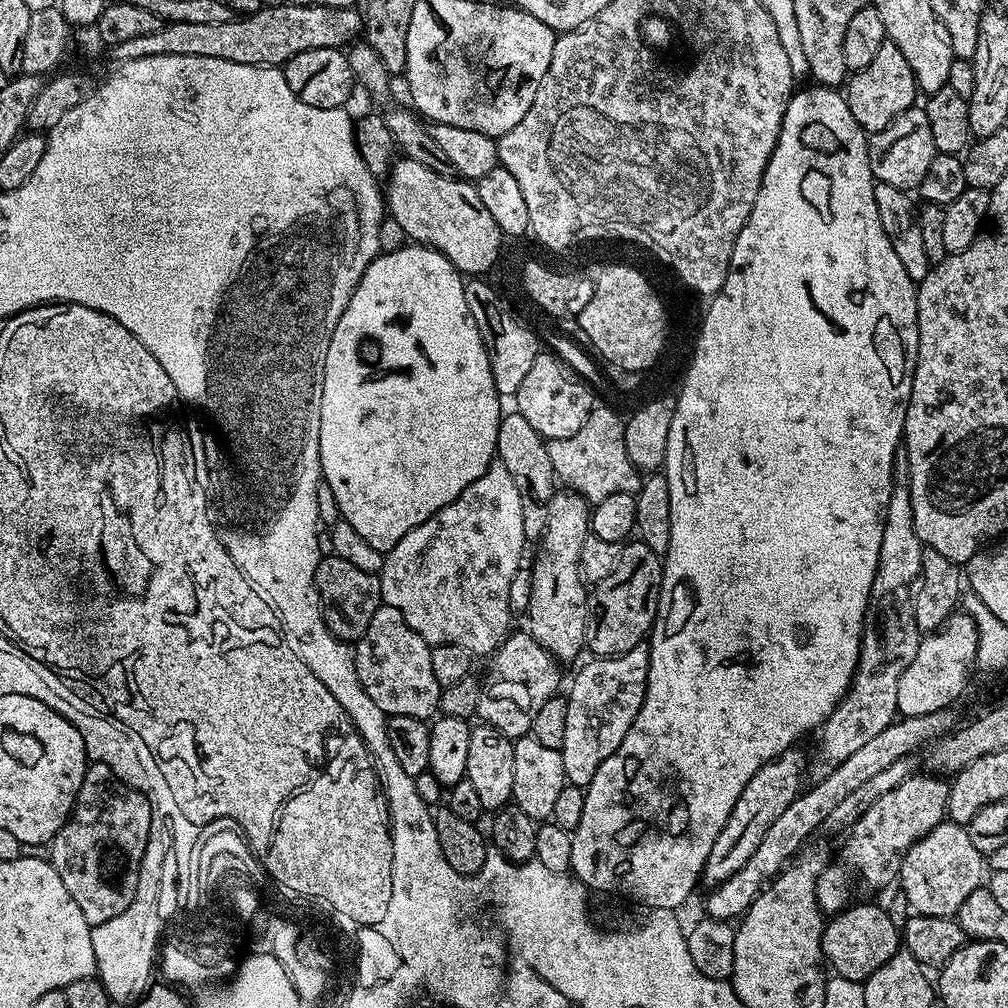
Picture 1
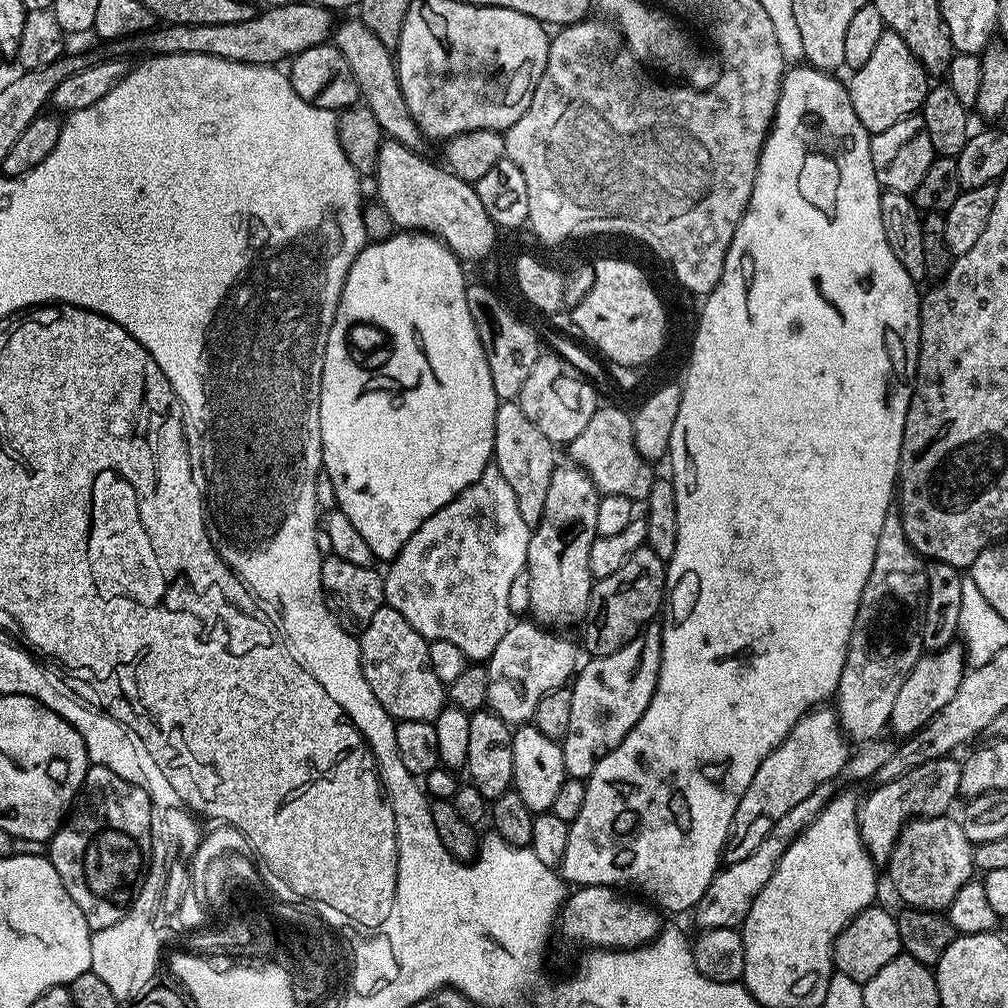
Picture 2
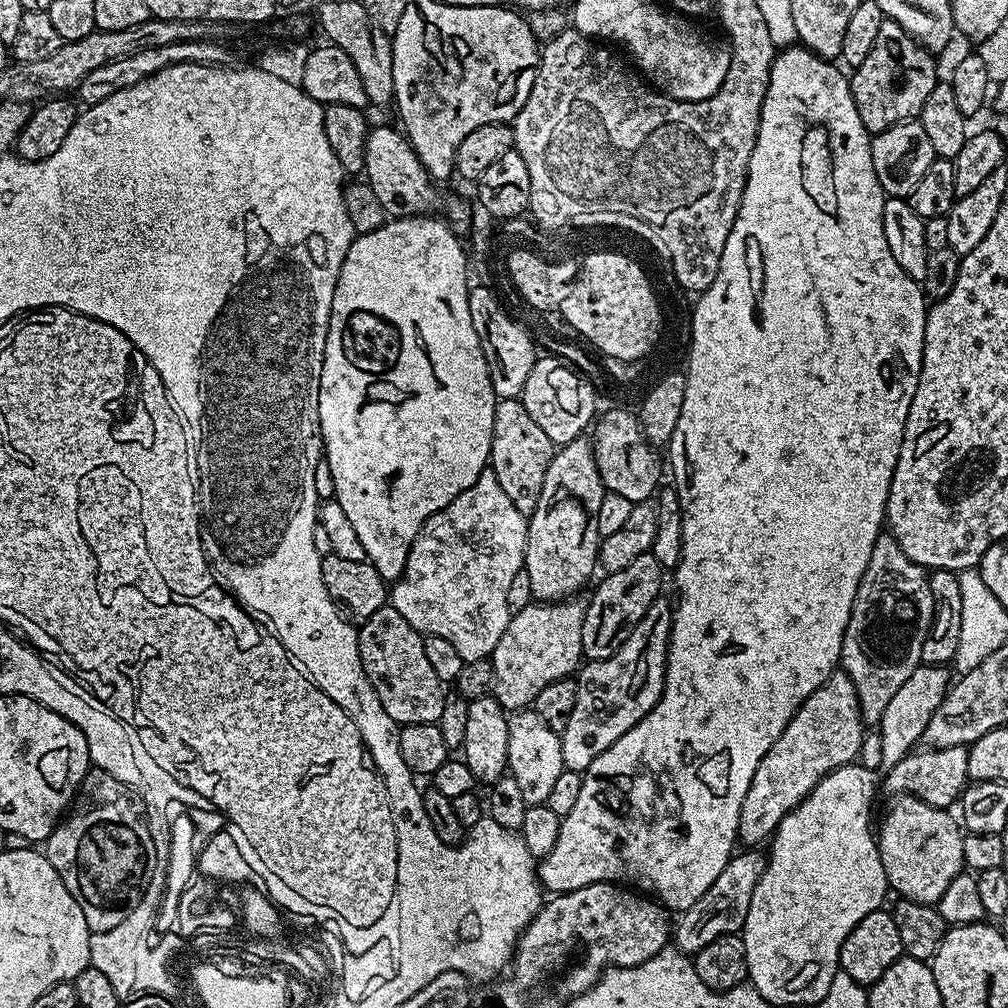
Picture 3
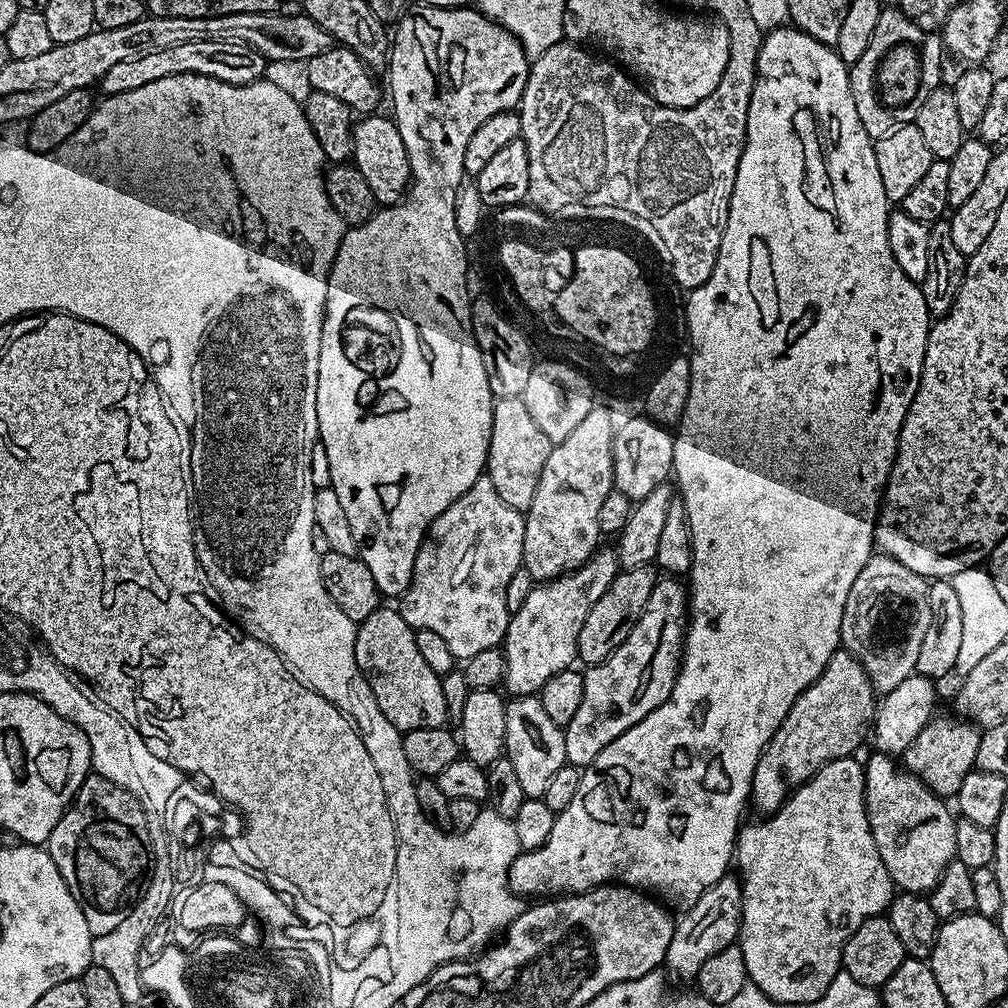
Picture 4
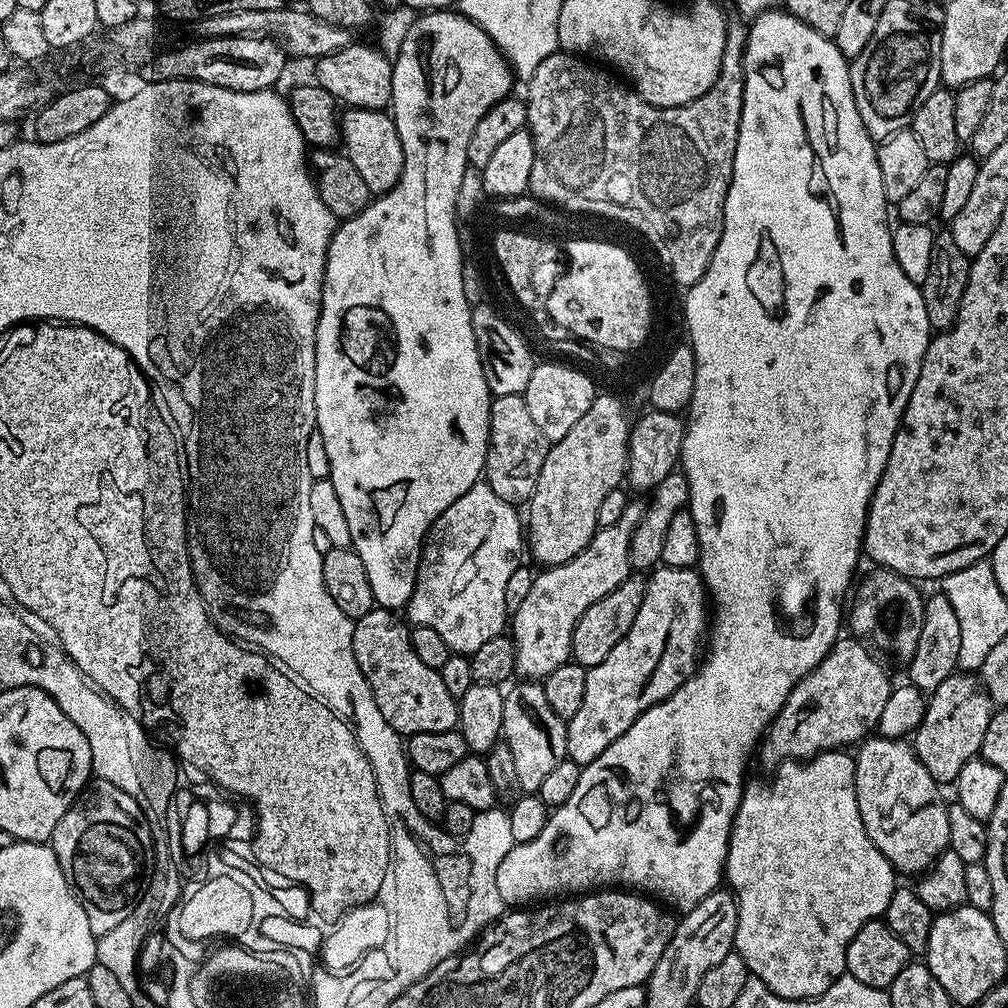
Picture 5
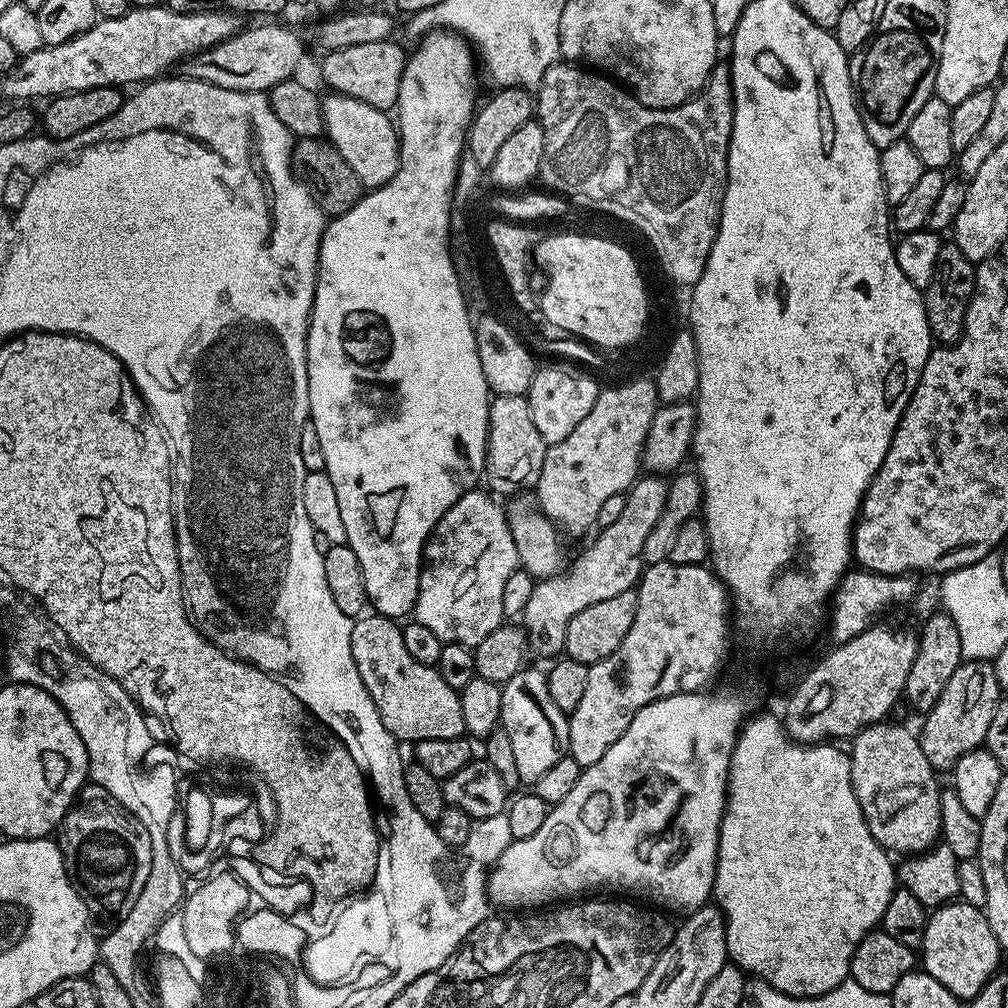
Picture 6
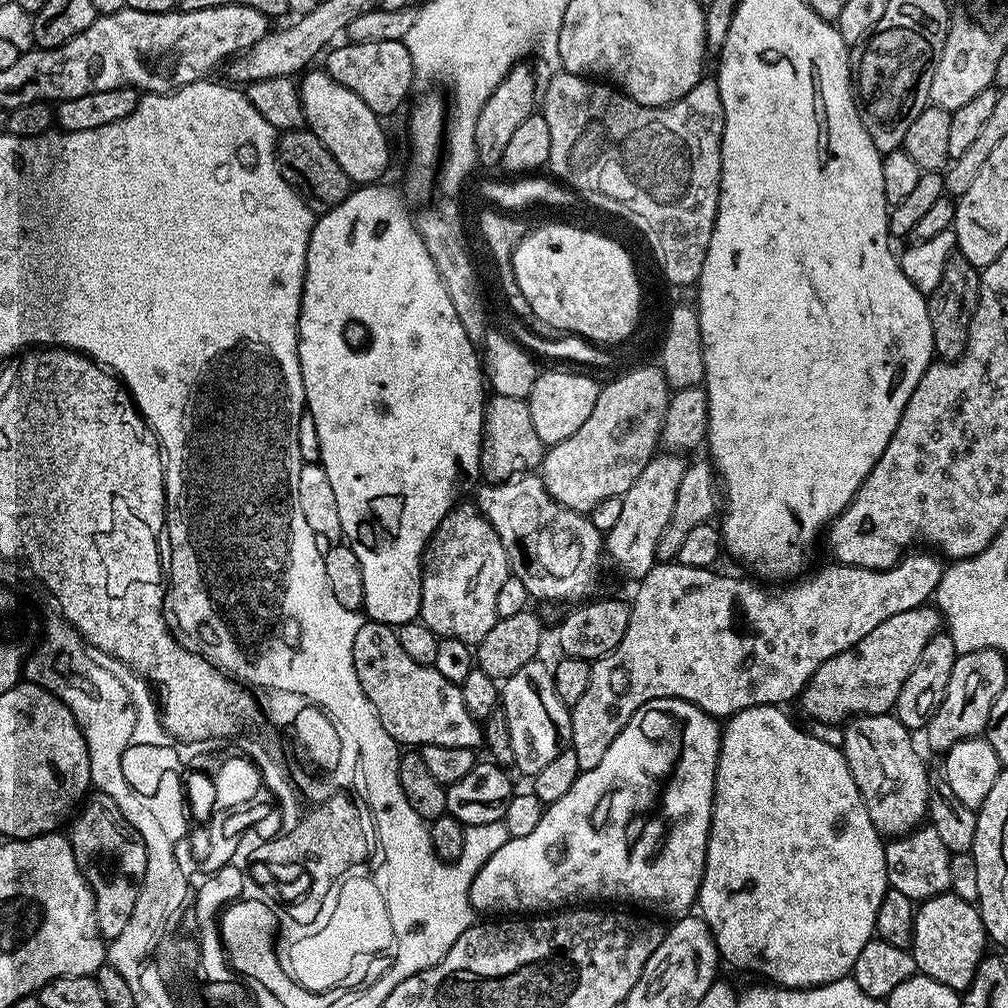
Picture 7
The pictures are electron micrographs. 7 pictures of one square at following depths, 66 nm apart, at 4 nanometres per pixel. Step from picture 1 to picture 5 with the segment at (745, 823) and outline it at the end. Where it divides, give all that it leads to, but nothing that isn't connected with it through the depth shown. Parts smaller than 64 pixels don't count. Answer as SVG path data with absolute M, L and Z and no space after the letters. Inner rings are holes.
M856 638L844 639L837 639L836 645L828 651L826 658L822 658L822 662L818 662L816 669L796 683L794 690L790 690L782 710L772 721L772 727L768 729L758 748L758 760L760 756L761 762L769 770L775 769L785 760L810 760L819 752L844 750L849 747L847 744L859 745L879 725L882 710L886 707L886 698L890 698L894 681L888 677L883 662L875 656L877 653L867 643Z

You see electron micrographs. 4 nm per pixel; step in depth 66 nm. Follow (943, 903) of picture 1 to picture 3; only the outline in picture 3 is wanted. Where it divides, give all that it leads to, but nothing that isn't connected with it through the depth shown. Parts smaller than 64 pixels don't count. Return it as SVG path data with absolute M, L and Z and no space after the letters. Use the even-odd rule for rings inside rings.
M900 794L896 800L884 812L884 821L878 824L878 843L880 845L880 857L882 858L882 870L886 870L888 887L897 897L918 902L919 904L939 905L942 894L946 894L946 886L954 882L961 872L965 871L964 845L965 833L962 831L962 824L949 809L935 808L926 801L916 796Z

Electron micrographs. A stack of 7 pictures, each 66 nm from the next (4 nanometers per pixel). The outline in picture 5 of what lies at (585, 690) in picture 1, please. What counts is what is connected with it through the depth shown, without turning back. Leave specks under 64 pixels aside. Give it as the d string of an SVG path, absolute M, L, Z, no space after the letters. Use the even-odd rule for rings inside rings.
M657 567L647 577L644 585L642 606L638 606L638 615L634 617L634 626L626 630L622 642L598 662L598 666L588 669L586 674L586 695L582 697L582 706L568 726L567 759L578 762L581 766L594 762L606 746L610 746L646 710L662 702L678 690L696 673L702 660L702 645L710 628L710 597L704 587L704 579L696 568Z

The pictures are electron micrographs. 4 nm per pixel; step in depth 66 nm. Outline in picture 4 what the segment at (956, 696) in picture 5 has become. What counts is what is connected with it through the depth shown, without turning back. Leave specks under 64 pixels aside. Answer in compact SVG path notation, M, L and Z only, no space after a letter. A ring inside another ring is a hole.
M933 715L922 734L918 734L918 738L906 746L902 764L907 771L920 777L937 796L952 798L962 786L962 778L966 778L966 774L976 768L981 729L967 719L940 715Z

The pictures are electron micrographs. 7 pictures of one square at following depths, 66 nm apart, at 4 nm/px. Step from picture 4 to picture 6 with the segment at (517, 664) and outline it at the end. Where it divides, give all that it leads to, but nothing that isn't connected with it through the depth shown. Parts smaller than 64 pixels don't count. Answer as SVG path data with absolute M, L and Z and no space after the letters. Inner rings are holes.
M641 475L625 495L622 518L600 528L592 545L573 564L571 561L555 576L536 583L522 614L522 627L528 633L528 643L535 655L537 652L540 656L555 657L555 652L563 649L566 626L570 626L570 618L574 618L574 614L586 610L586 606L594 606L594 602L602 602L602 598L631 592L639 585L640 573L646 567L642 546L646 544L650 530L654 530L654 522L658 522L662 515L662 506L666 506L668 486L669 481L659 475Z

